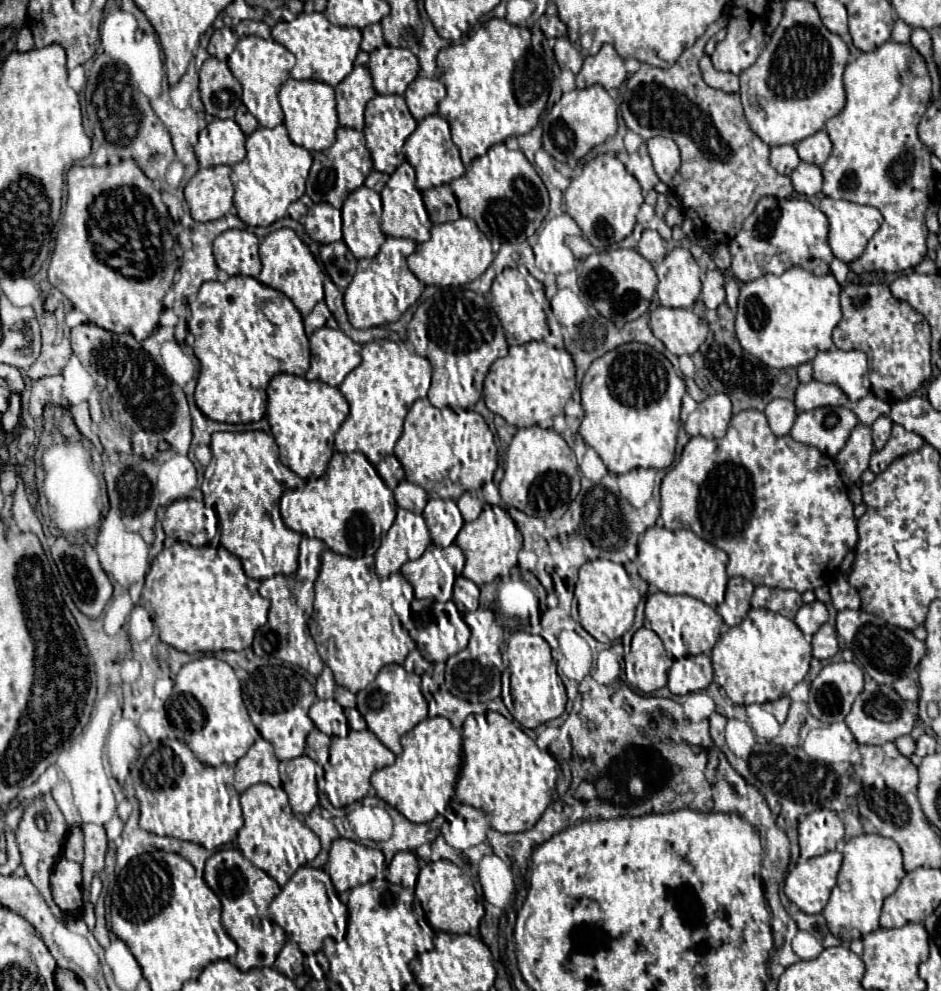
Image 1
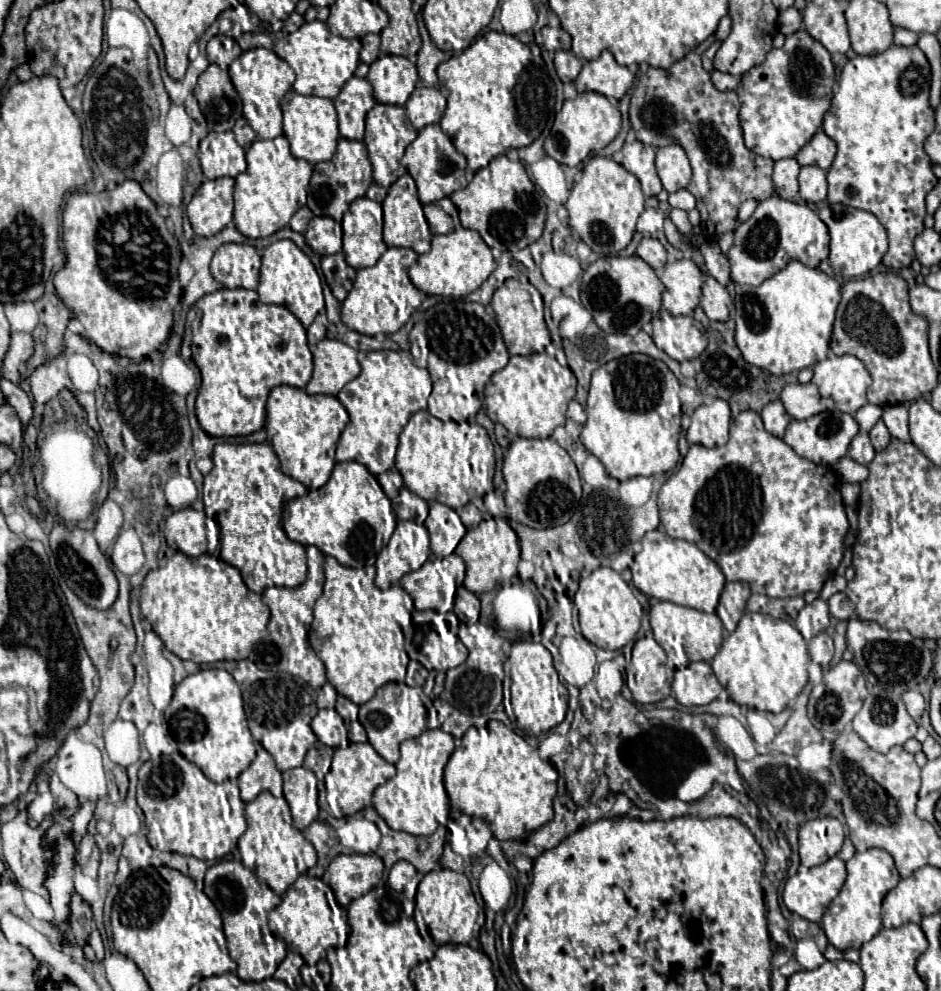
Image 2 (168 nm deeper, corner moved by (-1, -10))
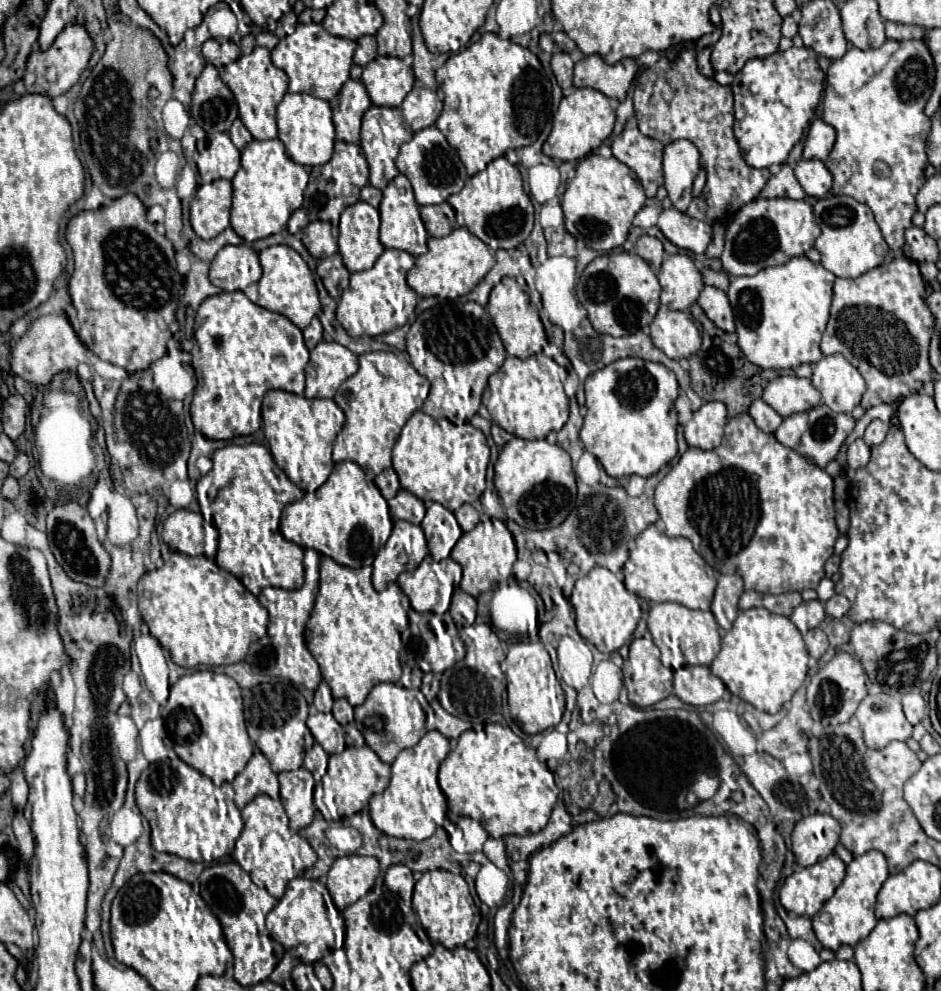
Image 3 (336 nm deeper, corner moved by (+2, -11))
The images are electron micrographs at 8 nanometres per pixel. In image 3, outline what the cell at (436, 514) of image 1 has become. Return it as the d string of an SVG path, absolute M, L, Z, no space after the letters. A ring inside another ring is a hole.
M439 503L427 505L427 515L421 523L421 529L425 533L429 553L435 561L449 557L451 549L455 547L455 543L463 533L455 515Z

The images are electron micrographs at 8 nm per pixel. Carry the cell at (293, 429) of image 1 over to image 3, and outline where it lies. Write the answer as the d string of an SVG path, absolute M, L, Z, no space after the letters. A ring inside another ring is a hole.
M267 391L261 407L263 433L277 465L303 491L319 489L333 471L331 447L345 423L343 411L333 399L307 399L287 391Z

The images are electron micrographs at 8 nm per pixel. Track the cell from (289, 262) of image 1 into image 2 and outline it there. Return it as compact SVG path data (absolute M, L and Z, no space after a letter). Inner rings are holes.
M276 240L264 250L262 270L260 270L260 286L258 296L264 304L282 304L286 306L302 324L308 328L318 312L324 310L324 296L320 276L312 264L312 260L292 242L292 240Z

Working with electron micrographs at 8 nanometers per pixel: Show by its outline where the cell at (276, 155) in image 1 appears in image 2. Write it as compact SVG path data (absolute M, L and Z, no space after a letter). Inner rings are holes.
M284 136L254 140L246 152L246 162L248 168L236 176L234 186L234 224L248 238L266 238L288 226L292 214L306 204L312 166L290 154L290 146Z

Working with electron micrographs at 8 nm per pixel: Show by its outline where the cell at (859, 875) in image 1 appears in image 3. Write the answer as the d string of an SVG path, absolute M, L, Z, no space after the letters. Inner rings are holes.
M869 851L861 857L855 857L847 865L847 875L843 883L837 887L835 895L823 905L823 909L817 915L811 917L813 931L825 949L837 951L841 945L853 947L873 931L873 927L877 925L877 919L873 913L875 897L887 877L889 877L889 871L887 871L885 855L877 851Z

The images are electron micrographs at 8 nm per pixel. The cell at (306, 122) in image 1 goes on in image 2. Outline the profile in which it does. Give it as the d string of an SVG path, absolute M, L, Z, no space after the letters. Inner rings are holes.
M290 90L282 100L282 112L284 112L284 136L290 142L292 156L302 158L310 164L318 164L334 156L338 142L338 118L330 98L302 96Z

